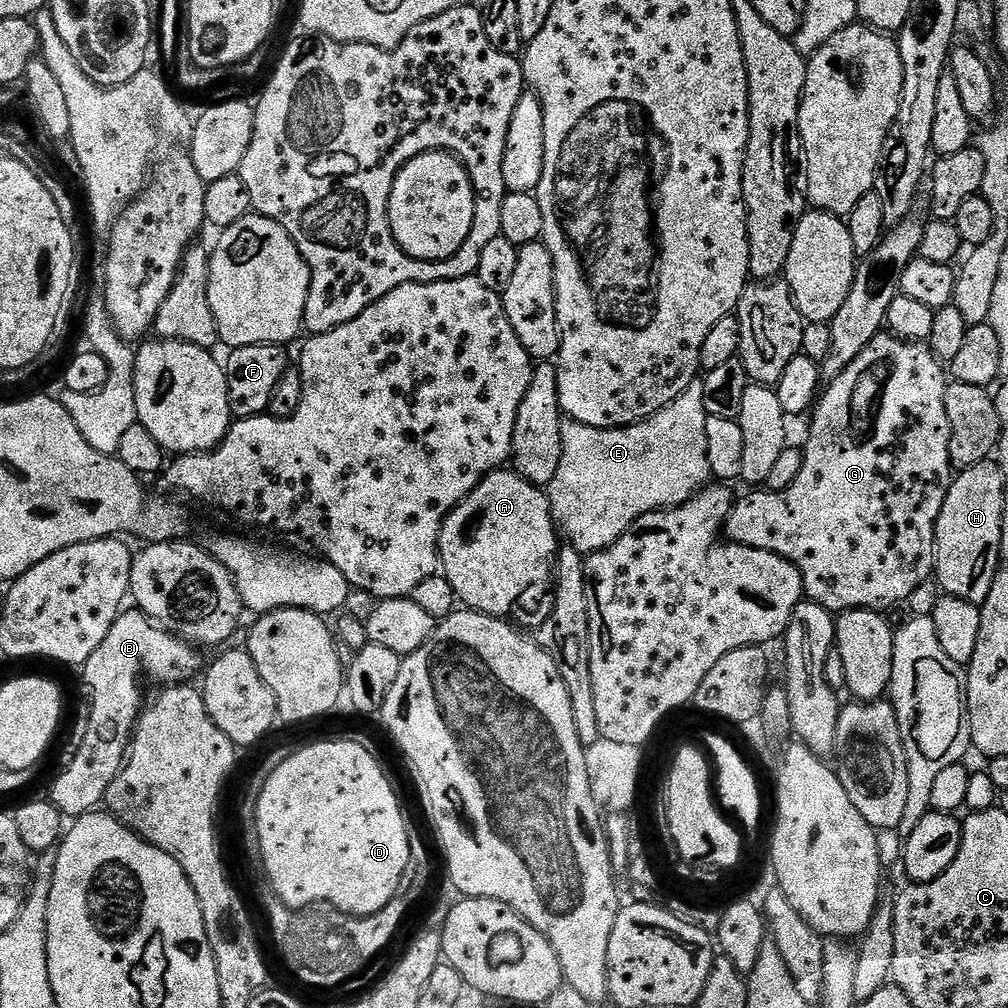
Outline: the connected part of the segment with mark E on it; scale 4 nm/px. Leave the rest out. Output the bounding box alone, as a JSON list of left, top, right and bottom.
[546,382,713,554]

